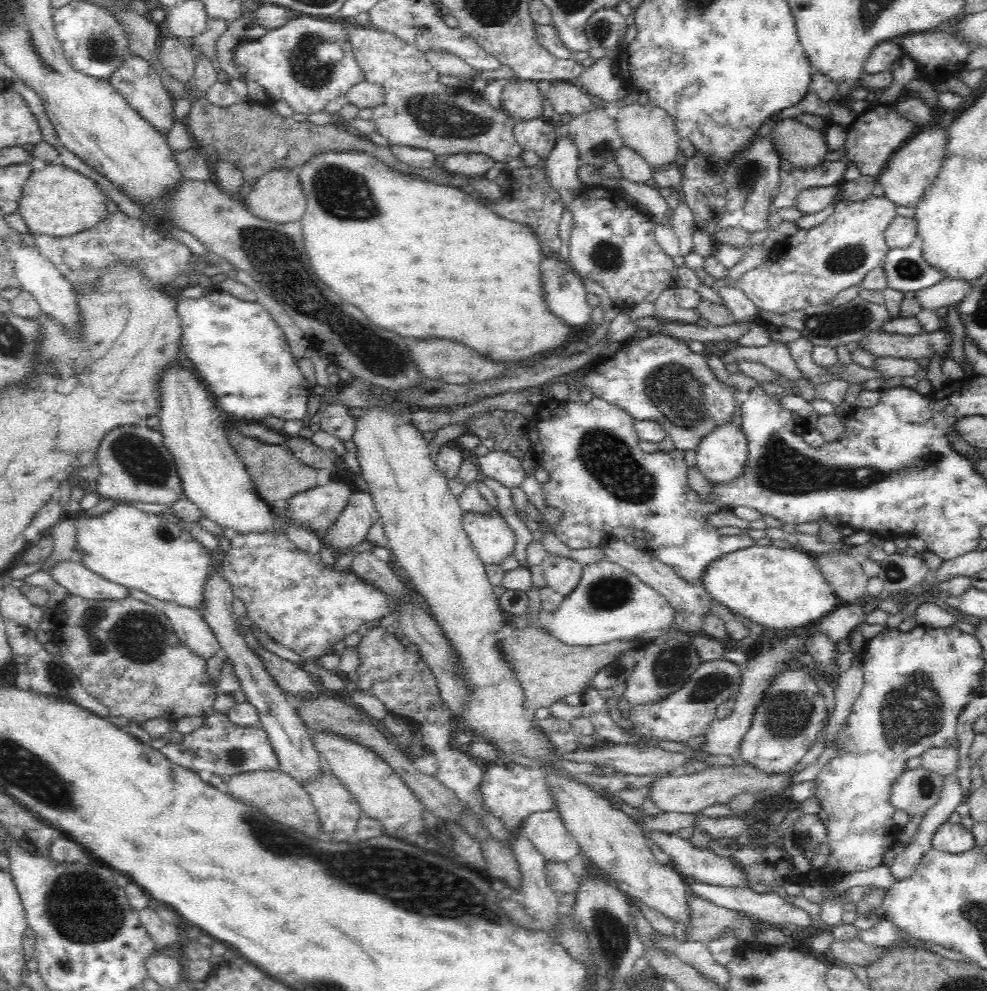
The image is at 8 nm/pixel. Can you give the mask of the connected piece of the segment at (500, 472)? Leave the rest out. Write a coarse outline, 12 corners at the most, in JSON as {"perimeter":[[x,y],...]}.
{"perimeter":[[490,450],[476,461],[481,478],[508,488],[521,486],[521,460],[507,450]]}

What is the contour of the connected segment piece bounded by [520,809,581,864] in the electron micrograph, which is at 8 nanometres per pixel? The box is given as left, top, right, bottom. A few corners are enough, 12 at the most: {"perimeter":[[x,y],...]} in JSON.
{"perimeter":[[556,810],[532,814],[520,828],[546,863],[581,854]]}

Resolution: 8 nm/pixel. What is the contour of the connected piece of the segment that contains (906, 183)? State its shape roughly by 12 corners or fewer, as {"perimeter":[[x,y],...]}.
{"perimeter":[[943,110],[880,172],[884,196],[915,207],[940,172],[956,112]]}

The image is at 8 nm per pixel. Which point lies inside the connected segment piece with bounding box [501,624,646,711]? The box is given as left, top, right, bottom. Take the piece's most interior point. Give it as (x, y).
(549, 670)

